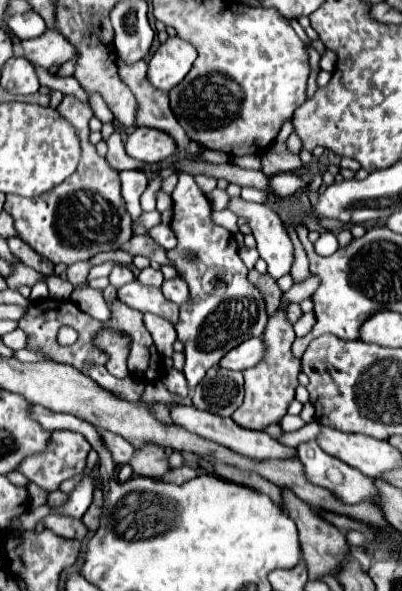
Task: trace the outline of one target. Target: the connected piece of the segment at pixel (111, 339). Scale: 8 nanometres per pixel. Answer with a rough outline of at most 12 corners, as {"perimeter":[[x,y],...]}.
{"perimeter":[[112,329],[96,336],[108,353],[106,369],[126,377],[130,338]]}

